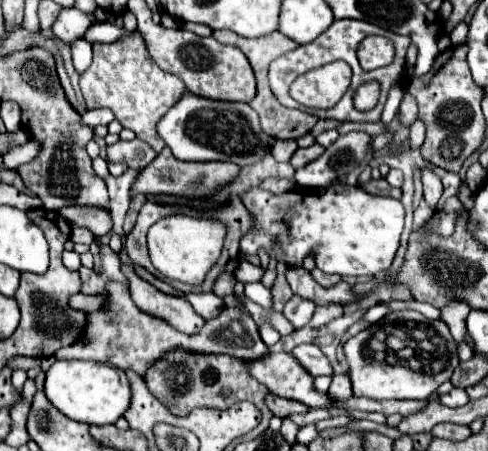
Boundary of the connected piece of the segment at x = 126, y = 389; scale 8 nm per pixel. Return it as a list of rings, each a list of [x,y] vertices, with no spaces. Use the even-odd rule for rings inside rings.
[[[58,360],[46,372],[44,392],[48,400],[68,418],[84,424],[106,426],[114,424],[124,416],[130,404],[130,386],[124,370],[100,364],[100,362],[84,362],[84,360]]]

